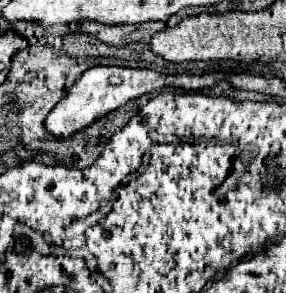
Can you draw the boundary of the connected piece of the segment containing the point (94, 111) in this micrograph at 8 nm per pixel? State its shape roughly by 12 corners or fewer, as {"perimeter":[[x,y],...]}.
{"perimeter":[[91,67],[45,119],[69,137],[145,93],[199,91],[213,75]]}

